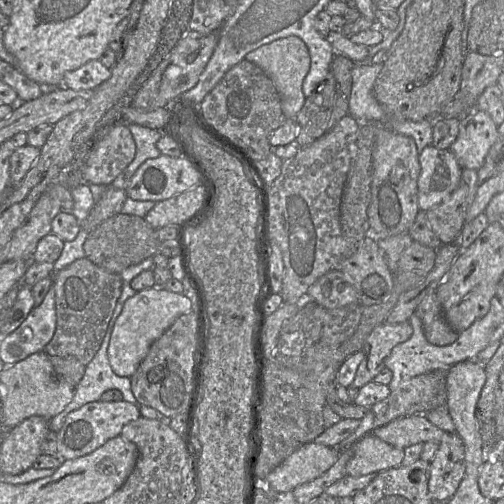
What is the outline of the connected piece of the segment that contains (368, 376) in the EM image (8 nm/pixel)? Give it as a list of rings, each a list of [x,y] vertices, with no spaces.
[[[408,321],[396,324],[384,322],[376,326],[364,342],[364,358],[358,366],[352,383],[353,387],[360,389],[373,381],[374,377],[386,367],[385,361],[392,349],[407,341],[412,332],[412,326]]]

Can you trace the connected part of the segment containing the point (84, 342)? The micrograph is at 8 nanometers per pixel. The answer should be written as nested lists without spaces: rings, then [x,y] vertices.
[[[84,257],[54,273],[56,330],[43,352],[48,356],[73,356],[87,365],[98,352],[124,282],[120,274],[106,271]]]

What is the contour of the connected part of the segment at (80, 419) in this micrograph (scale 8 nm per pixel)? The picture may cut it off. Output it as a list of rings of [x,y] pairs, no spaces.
[[[124,400],[87,403],[70,412],[57,432],[57,457],[65,461],[90,454],[108,440],[119,436],[126,424],[140,416],[140,408]]]

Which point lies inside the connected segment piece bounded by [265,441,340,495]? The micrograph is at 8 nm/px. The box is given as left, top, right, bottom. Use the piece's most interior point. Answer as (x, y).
(311, 460)

